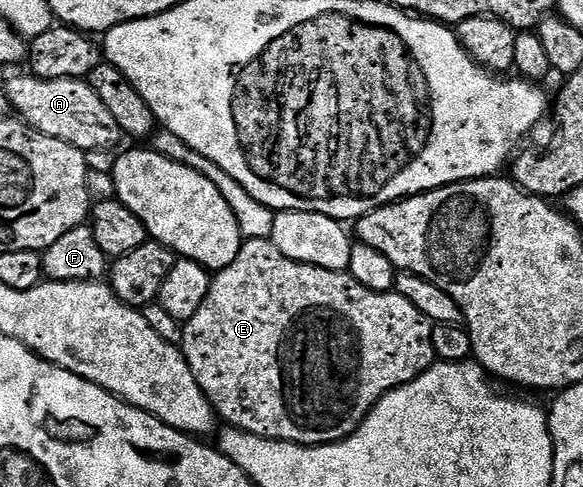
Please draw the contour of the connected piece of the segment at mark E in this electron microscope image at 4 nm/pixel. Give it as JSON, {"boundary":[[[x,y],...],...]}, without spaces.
{"boundary":[[[249,239],[241,242],[238,257],[234,257],[234,261],[230,265],[226,265],[221,271],[217,271],[212,275],[210,293],[206,293],[206,301],[202,301],[198,313],[194,313],[194,317],[190,317],[187,323],[184,324],[184,342],[182,344],[182,350],[186,357],[186,361],[190,365],[190,369],[194,373],[194,377],[198,381],[198,385],[204,390],[204,395],[212,402],[212,407],[216,410],[217,416],[219,416],[225,424],[236,427],[240,431],[245,431],[251,435],[257,435],[263,439],[281,439],[287,443],[319,445],[321,443],[339,443],[340,440],[346,438],[346,436],[353,435],[353,433],[355,433],[360,427],[360,422],[371,413],[374,409],[374,405],[378,405],[378,401],[382,397],[386,397],[394,389],[398,389],[402,385],[414,381],[423,371],[428,370],[433,363],[437,362],[437,357],[434,353],[434,341],[432,340],[433,326],[434,324],[432,320],[427,319],[417,307],[410,305],[410,301],[406,301],[406,297],[397,295],[395,290],[371,291],[370,289],[366,289],[366,285],[358,285],[358,281],[354,281],[354,277],[348,274],[347,271],[331,271],[330,269],[315,267],[309,263],[299,263],[298,261],[294,261],[290,257],[283,255],[283,253],[272,244],[271,239]]]}

